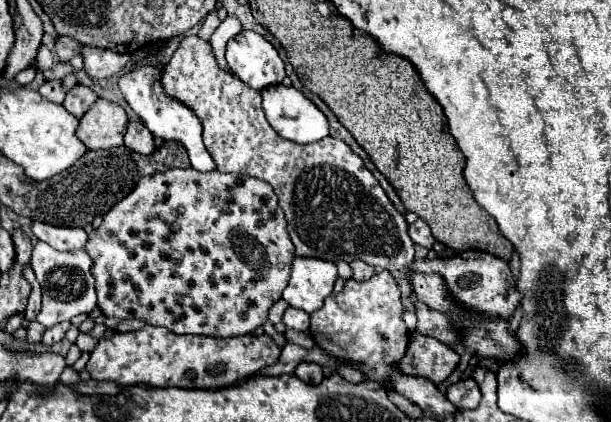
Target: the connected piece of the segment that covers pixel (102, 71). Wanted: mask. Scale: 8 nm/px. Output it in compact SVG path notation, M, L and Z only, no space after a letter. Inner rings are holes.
M82 47L80 51L84 59L84 69L94 79L106 79L112 75L120 75L130 61L128 55L120 55L116 51L100 49L100 47Z

